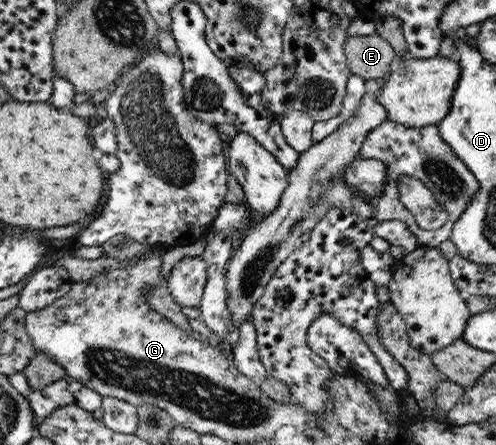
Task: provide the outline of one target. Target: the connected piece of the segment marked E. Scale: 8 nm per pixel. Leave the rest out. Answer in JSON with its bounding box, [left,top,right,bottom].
[343,33,397,80]

